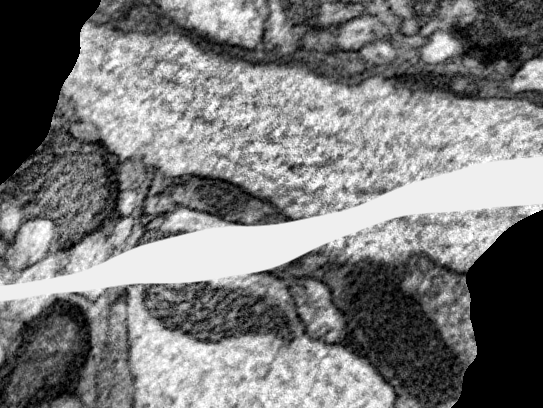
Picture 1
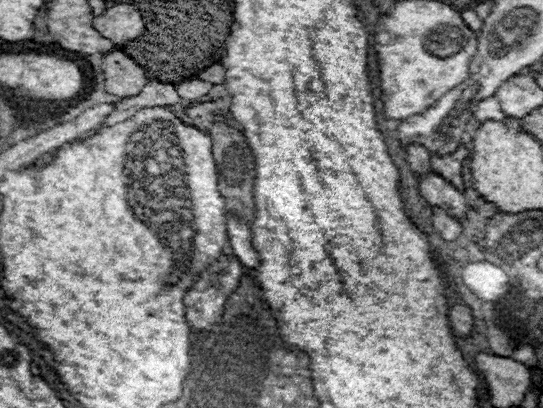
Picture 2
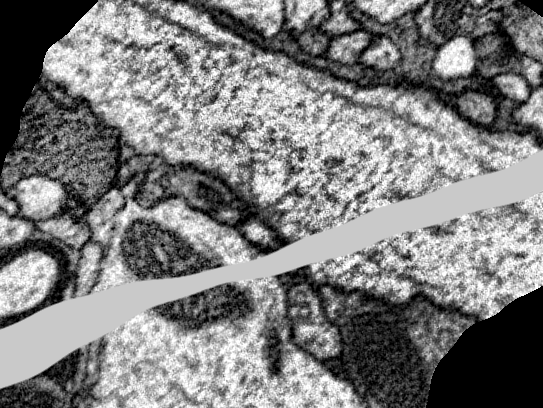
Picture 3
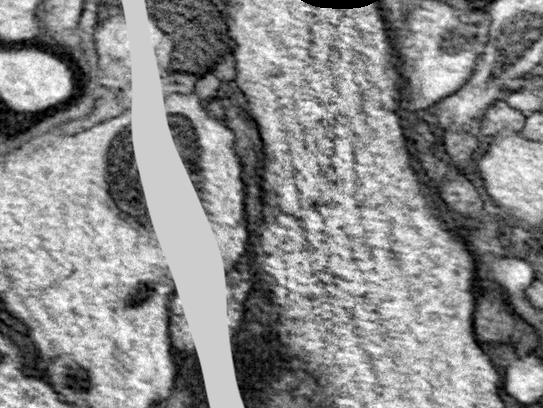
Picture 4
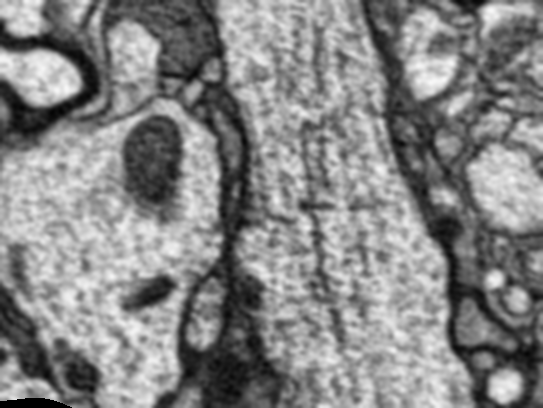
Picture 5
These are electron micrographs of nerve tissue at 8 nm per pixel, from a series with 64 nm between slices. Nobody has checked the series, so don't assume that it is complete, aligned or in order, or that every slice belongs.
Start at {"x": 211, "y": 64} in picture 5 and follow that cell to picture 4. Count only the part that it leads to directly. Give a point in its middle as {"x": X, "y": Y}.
{"x": 225, "y": 72}

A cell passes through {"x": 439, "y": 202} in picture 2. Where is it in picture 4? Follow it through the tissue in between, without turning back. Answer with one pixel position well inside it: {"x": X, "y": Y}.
{"x": 435, "y": 167}

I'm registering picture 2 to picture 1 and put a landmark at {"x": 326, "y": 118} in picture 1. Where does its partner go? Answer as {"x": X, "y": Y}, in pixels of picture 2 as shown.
{"x": 364, "y": 215}

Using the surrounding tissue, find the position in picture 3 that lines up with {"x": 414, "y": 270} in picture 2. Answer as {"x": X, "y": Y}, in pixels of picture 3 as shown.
{"x": 406, "y": 119}

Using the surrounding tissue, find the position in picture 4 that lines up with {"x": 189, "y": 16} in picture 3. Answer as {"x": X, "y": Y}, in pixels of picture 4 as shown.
{"x": 372, "y": 33}

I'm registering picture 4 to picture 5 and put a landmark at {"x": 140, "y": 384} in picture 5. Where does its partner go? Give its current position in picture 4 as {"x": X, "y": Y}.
{"x": 132, "y": 386}

